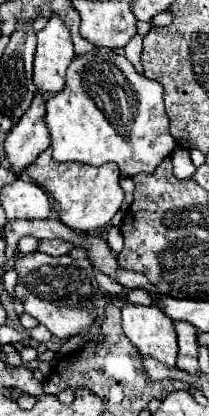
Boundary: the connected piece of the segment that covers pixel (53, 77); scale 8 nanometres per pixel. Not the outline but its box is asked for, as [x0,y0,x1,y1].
[34,16,74,92]

